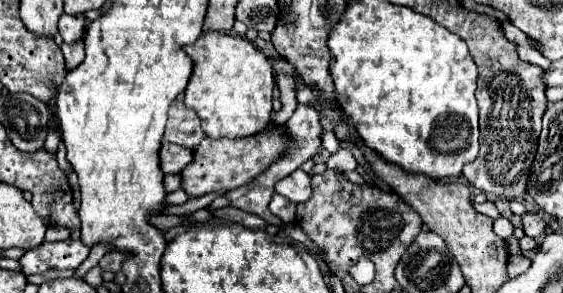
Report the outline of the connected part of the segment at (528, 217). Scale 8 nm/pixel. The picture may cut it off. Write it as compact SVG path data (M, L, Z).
M524 214L522 216L522 228L526 232L526 236L530 238L540 238L546 230L546 222L542 220L540 214Z

